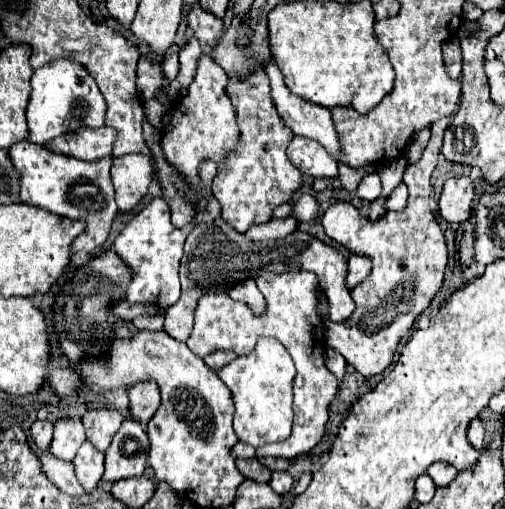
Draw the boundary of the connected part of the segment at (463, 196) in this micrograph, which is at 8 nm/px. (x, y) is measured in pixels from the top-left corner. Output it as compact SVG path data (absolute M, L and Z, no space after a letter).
M470 176L450 178L438 200L438 214L446 222L464 222L470 216L474 198L474 182Z

